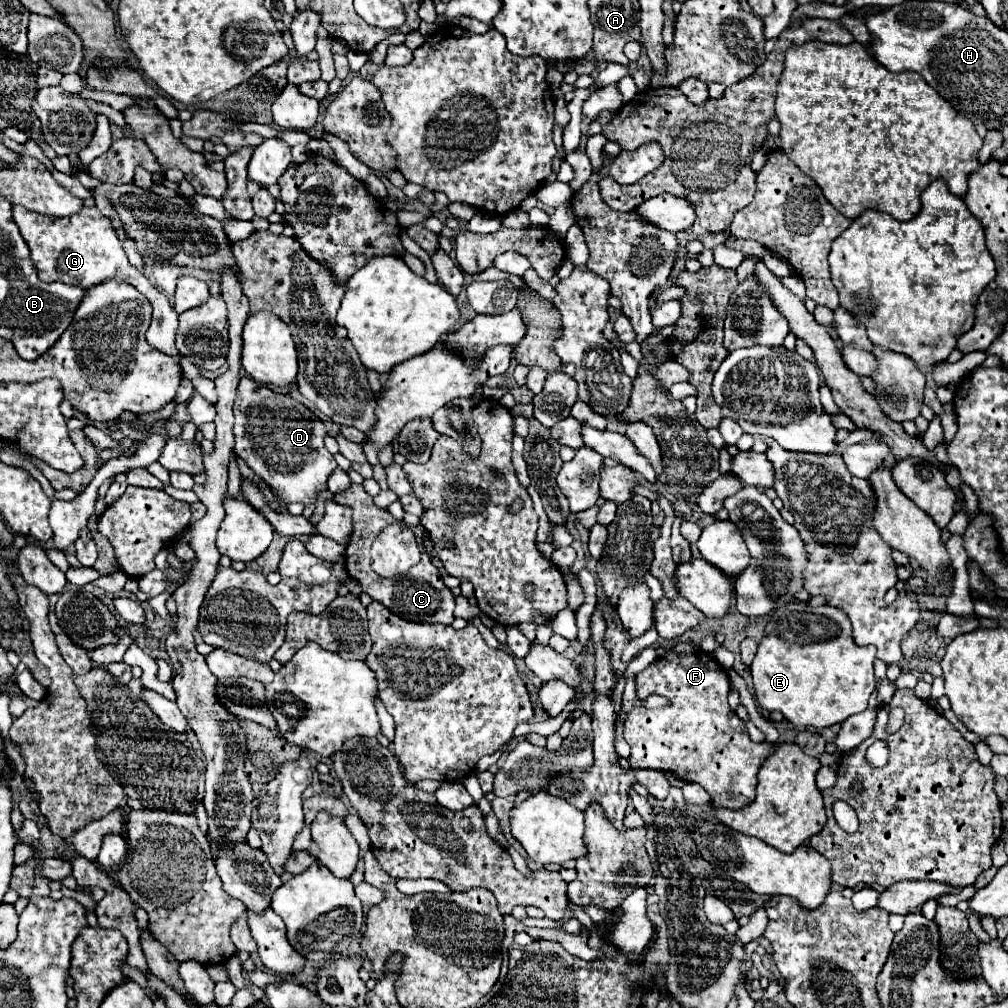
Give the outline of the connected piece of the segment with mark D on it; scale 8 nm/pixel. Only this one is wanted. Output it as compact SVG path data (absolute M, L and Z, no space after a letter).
M241 377L235 413L235 453L273 489L283 505L301 503L305 507L315 505L321 491L327 489L329 475L337 469L335 457L325 449L327 429L319 417L309 409L281 393L271 391L255 383L249 377Z

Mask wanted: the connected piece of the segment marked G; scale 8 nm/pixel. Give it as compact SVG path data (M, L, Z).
M13 205L13 219L31 249L31 261L37 267L39 279L45 283L61 281L69 285L81 287L95 287L105 279L123 279L137 287L153 305L153 323L147 331L147 341L157 347L159 351L171 355L179 361L179 351L175 349L175 335L177 335L177 311L171 307L163 291L153 287L149 279L139 273L127 259L123 245L117 237L117 231L111 225L111 219L103 217L97 207L83 207L79 213L55 219L41 213L31 213L21 205Z

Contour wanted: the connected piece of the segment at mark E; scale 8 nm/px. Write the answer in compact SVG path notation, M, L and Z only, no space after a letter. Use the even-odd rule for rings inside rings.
M807 601L787 603L771 613L771 619L765 627L765 637L761 639L755 659L749 667L753 675L755 699L759 707L783 713L783 717L797 729L803 729L807 725L823 729L835 723L843 723L849 715L863 713L867 709L867 701L877 685L873 675L875 655L875 647L861 647L855 643L851 635L851 623L847 615L843 615L843 611L837 607L811 607Z

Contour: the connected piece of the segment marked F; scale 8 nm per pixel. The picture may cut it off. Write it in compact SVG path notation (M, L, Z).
M667 653L637 673L635 685L639 699L657 693L669 699L669 705L663 709L635 707L629 713L625 721L625 741L631 747L629 765L633 769L669 771L681 781L699 783L707 789L717 809L749 805L755 799L757 771L775 753L777 743L751 741L743 721L727 703L731 685L723 667L707 653Z

